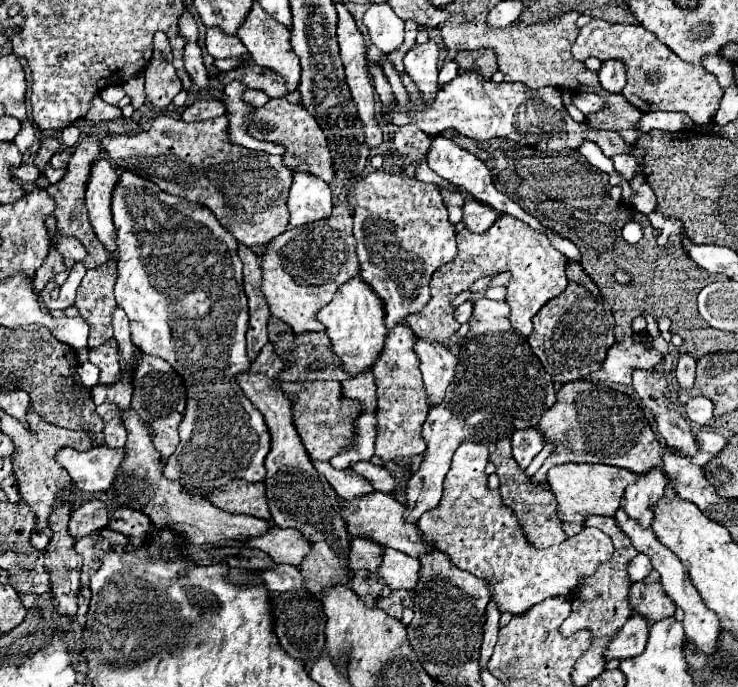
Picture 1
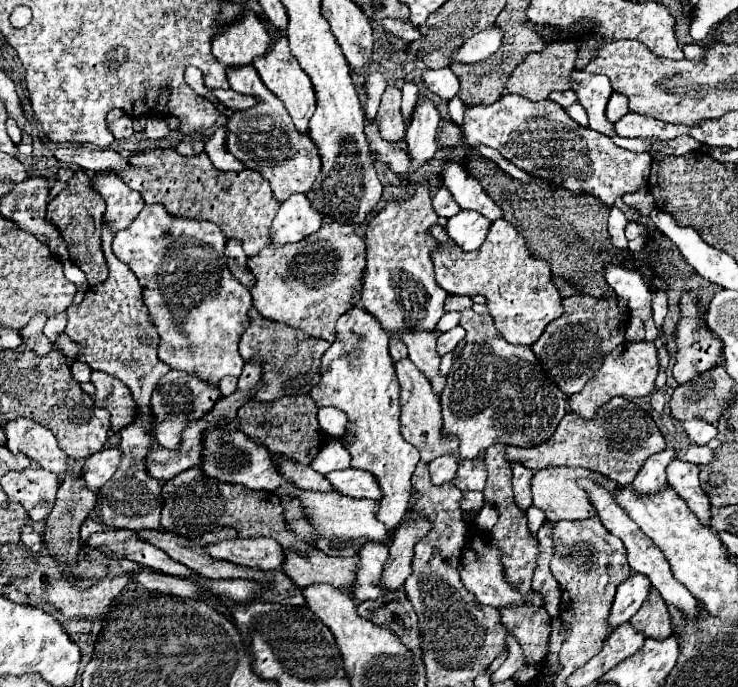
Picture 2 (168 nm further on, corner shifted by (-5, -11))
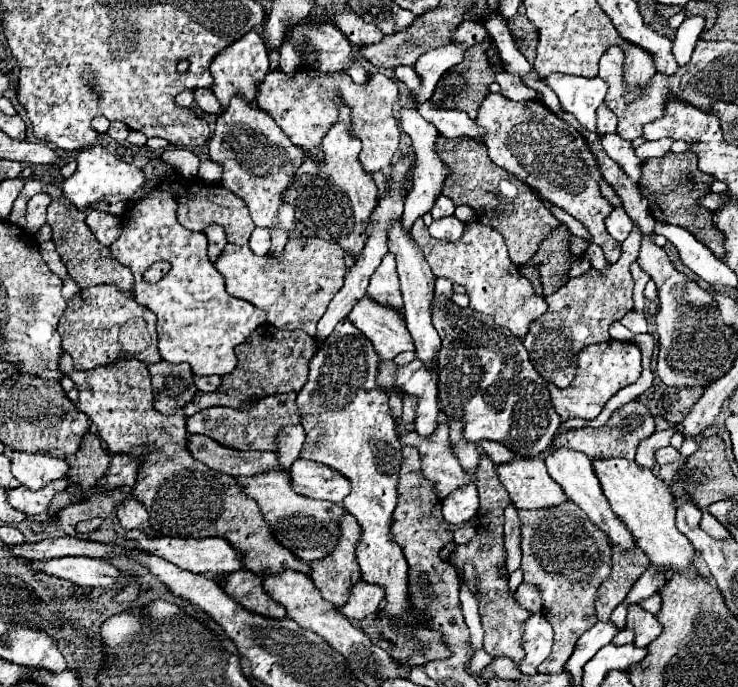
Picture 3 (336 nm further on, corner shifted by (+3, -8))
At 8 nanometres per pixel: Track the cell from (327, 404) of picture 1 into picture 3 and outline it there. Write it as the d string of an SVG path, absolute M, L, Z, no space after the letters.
M273 394L261 398L251 410L235 410L235 408L205 408L187 418L189 434L203 434L221 446L233 450L273 450L275 452L275 436L283 426L299 424L299 408L295 404L297 394Z

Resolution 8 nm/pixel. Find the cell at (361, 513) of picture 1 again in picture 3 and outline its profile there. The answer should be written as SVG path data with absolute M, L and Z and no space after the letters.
M271 470L259 476L237 476L235 480L241 490L259 504L259 510L269 524L275 540L301 562L311 562L321 556L327 556L337 546L337 516L345 512L341 506L293 492L289 484L289 474L279 470Z

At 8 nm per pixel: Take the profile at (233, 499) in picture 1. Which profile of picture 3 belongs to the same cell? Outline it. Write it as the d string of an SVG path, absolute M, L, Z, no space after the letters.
M121 360L119 364L107 364L97 366L93 370L65 370L65 374L75 382L79 390L79 410L89 416L89 420L97 426L99 436L107 444L107 450L113 454L147 454L151 460L143 460L143 464L137 470L135 486L131 488L133 496L147 508L149 512L149 524L157 528L163 536L179 536L179 538L211 538L219 536L225 538L243 560L243 568L251 570L253 574L261 572L283 572L283 570L299 570L309 572L309 564L301 564L295 556L289 556L285 548L279 548L279 544L269 536L269 526L265 520L261 520L261 512L253 500L249 500L243 492L239 492L235 478L229 474L213 472L211 468L205 468L199 460L193 460L189 452L185 452L185 416L173 414L165 416L153 408L153 388L151 388L151 376L143 362L139 360Z

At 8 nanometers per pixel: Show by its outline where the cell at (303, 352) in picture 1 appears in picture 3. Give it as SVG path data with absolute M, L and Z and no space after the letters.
M271 324L259 326L243 344L235 348L237 366L233 372L221 376L221 386L215 392L197 392L189 404L183 406L185 416L193 416L199 410L211 406L233 406L239 408L241 402L251 396L269 396L283 392L299 392L307 380L309 360L315 356L315 340L301 330L277 330Z

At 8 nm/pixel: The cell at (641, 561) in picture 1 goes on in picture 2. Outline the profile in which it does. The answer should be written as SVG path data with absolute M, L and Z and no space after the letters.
M633 573L633 577L625 579L619 587L617 587L617 595L615 595L615 603L611 609L611 627L617 627L625 621L629 621L639 607L643 605L643 601L647 599L651 589L651 581L649 577L641 575L641 573Z

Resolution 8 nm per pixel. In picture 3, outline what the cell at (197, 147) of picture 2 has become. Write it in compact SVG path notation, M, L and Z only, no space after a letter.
M169 148L161 154L161 160L171 164L183 178L197 178L199 170L199 158L187 148Z

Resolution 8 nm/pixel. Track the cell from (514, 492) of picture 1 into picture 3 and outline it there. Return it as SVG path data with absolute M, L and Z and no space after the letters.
M481 452L481 488L479 488L479 512L477 512L477 534L471 542L455 546L449 562L455 570L463 570L467 588L479 600L479 616L485 630L483 646L491 656L511 658L515 664L521 662L525 652L521 652L521 624L529 612L521 608L507 590L507 580L499 576L499 568L505 566L505 546L503 546L503 510L509 506L509 496L501 482L497 480L495 464Z

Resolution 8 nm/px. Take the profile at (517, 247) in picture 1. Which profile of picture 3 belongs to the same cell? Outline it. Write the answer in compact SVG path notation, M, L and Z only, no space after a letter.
M419 218L411 228L411 236L423 250L425 260L429 262L435 276L445 276L451 282L461 284L467 290L471 308L475 312L493 316L495 324L509 328L517 338L525 336L531 320L547 312L545 300L533 292L529 280L519 274L517 266L513 266L507 254L505 240L493 228L481 222L469 222L465 224L465 232L461 240L443 242L443 240L431 238L427 232L427 226L423 224L423 218Z

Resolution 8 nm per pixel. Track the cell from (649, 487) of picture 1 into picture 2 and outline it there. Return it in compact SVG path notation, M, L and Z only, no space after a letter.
M665 449L657 455L651 455L645 465L641 467L641 471L637 473L637 479L633 481L631 489L639 495L653 495L659 491L665 491L669 487L667 483L667 475L665 475L665 467L669 465L669 461L675 457L673 449Z

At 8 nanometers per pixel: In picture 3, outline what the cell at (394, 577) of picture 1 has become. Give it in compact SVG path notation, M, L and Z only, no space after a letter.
M347 512L339 518L339 528L341 528L341 536L337 540L337 548L327 554L325 558L321 560L313 560L311 562L311 572L309 572L309 578L313 580L315 588L321 592L323 600L331 602L335 608L343 606L345 600L349 598L349 592L351 588L359 582L359 568L357 568L357 560L355 560L355 544L357 544L357 536L359 536L359 528L355 524L357 520L353 520L353 516L349 516Z

